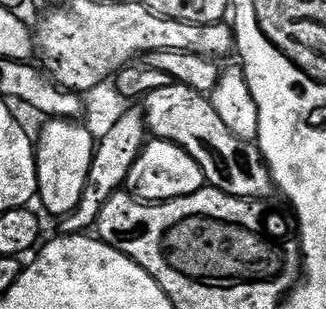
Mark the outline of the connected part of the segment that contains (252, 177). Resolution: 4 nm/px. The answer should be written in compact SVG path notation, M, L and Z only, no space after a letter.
M174 82L143 97L142 111L149 133L155 139L169 140L186 150L186 154L198 162L205 181L211 187L243 200L268 198L274 192L272 175L259 147L253 141L238 138L238 134L222 122L218 110L214 110L211 99L205 93Z

